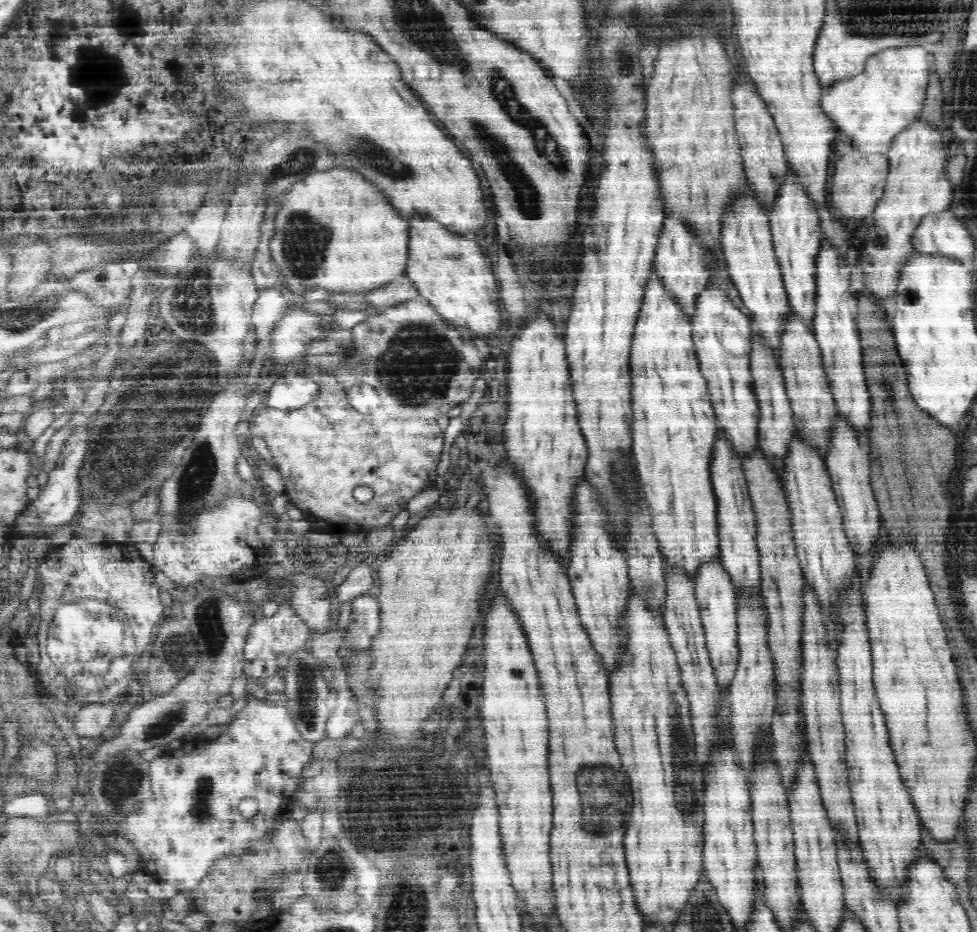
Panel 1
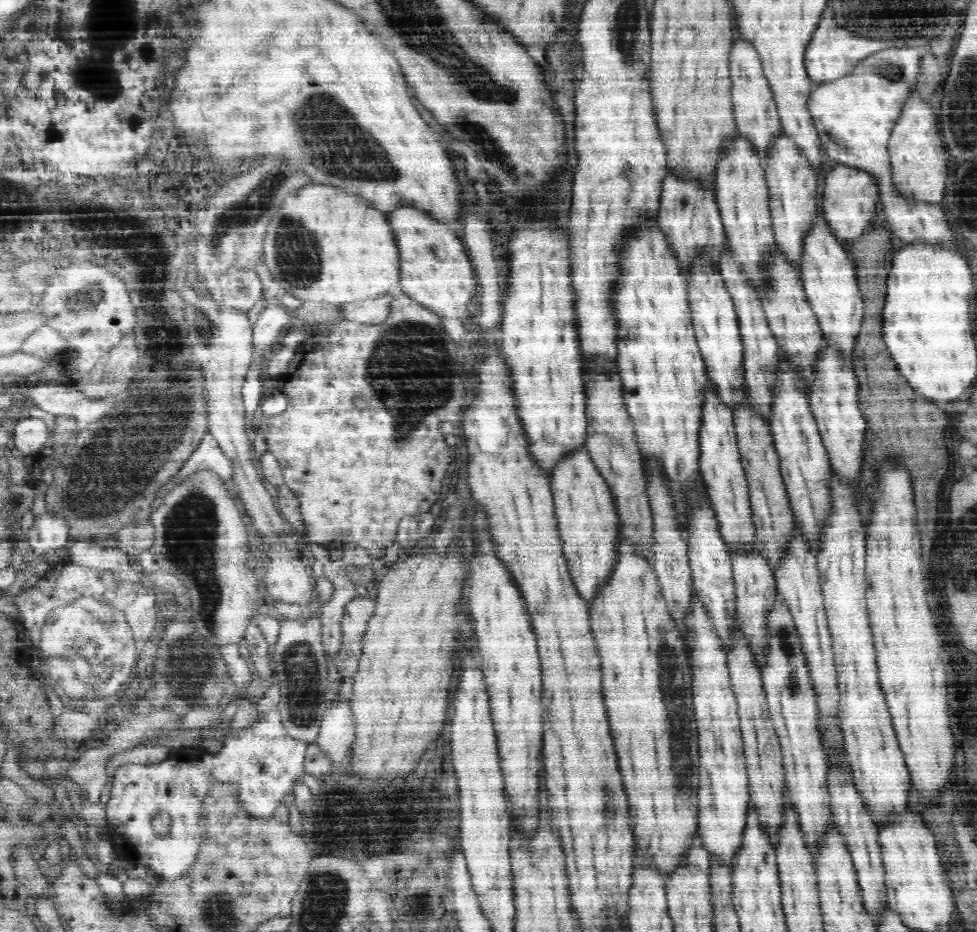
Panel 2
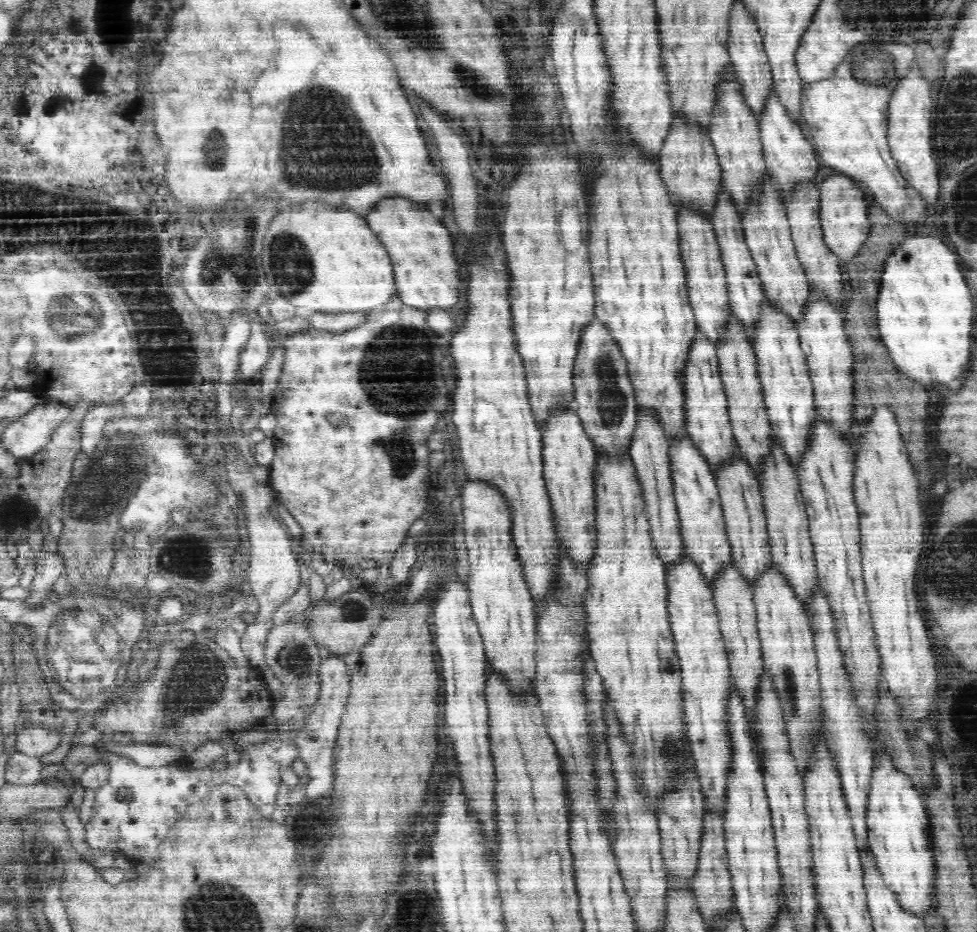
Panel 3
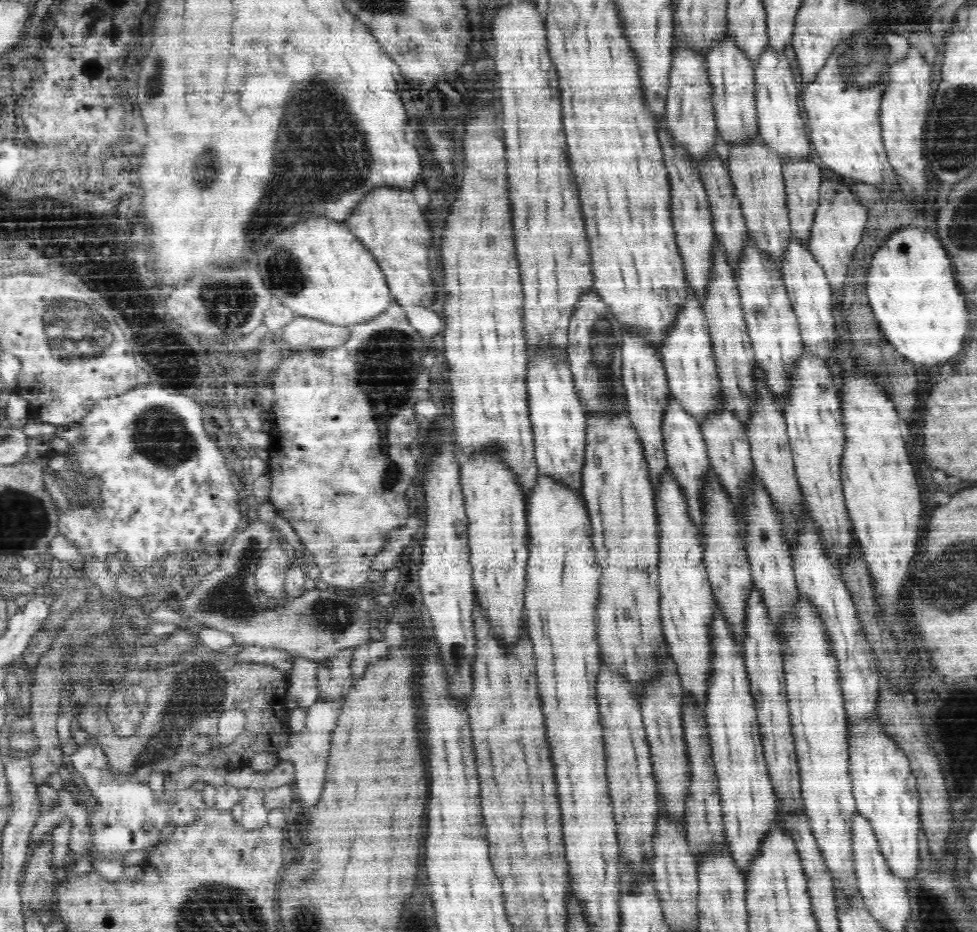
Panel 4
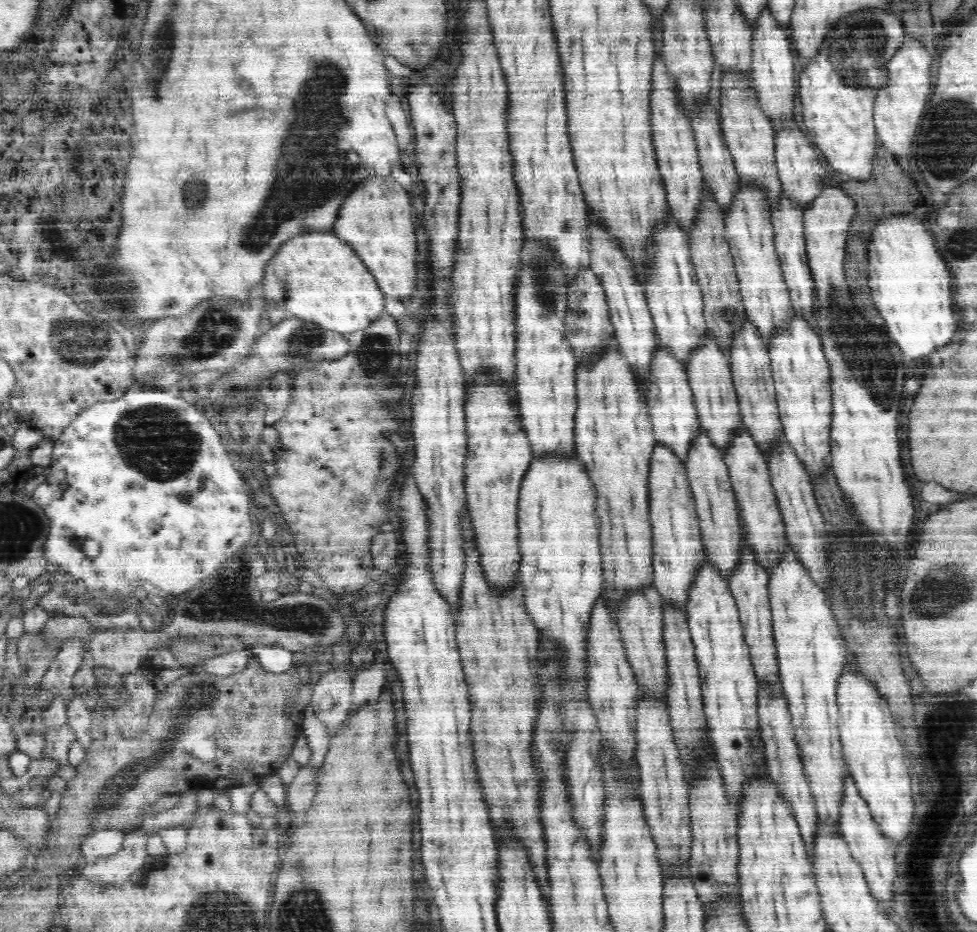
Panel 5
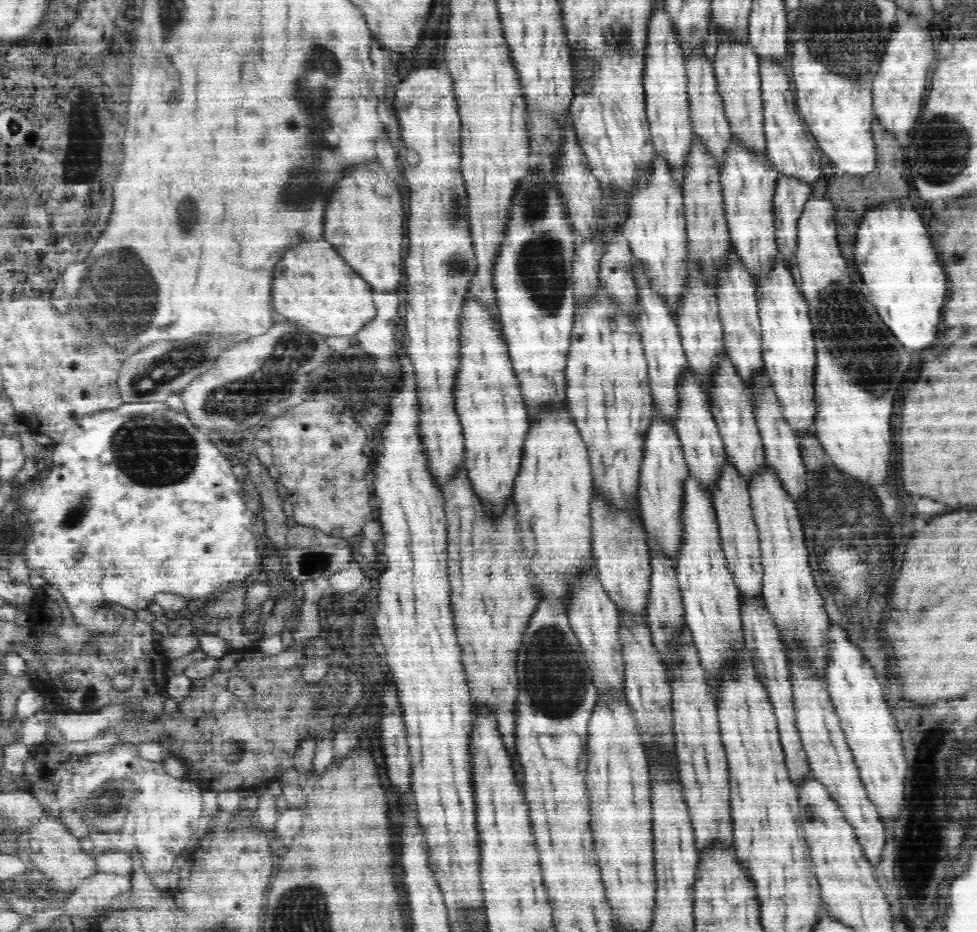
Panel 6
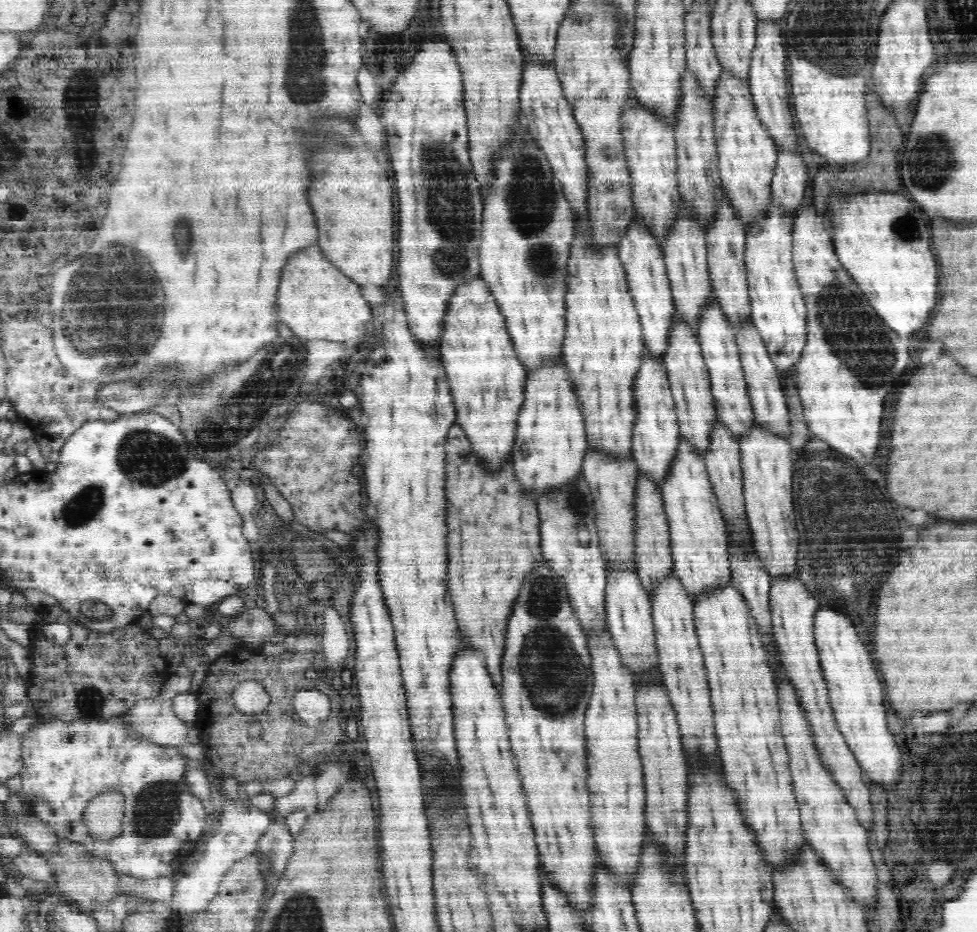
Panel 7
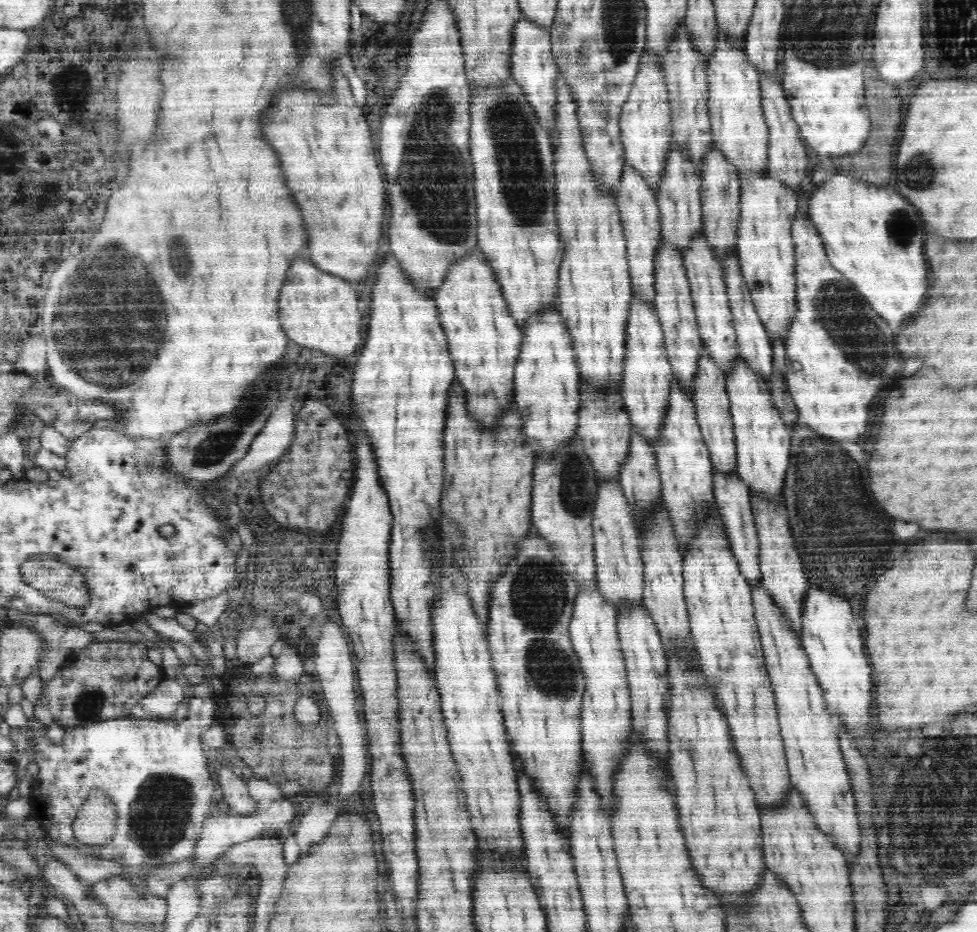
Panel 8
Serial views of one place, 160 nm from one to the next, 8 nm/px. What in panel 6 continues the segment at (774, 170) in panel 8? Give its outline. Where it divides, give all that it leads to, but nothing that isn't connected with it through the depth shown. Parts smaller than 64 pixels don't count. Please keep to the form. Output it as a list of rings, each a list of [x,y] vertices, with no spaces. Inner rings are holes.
[[[780,174],[773,196],[775,237],[778,257],[782,256],[788,264],[795,261],[798,248],[798,221],[806,202],[814,194],[811,186],[802,180]]]

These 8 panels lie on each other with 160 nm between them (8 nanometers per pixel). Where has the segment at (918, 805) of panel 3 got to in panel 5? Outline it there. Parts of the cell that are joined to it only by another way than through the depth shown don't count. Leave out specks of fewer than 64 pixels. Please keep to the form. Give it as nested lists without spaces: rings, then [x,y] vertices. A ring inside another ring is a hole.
[[[848,664],[843,666],[837,693],[840,740],[848,774],[852,775],[853,784],[868,805],[880,832],[900,842],[908,836],[914,802],[910,792],[910,776],[906,776],[908,772],[902,755],[904,749],[894,731],[894,717],[884,697],[880,696],[862,673],[851,672]]]

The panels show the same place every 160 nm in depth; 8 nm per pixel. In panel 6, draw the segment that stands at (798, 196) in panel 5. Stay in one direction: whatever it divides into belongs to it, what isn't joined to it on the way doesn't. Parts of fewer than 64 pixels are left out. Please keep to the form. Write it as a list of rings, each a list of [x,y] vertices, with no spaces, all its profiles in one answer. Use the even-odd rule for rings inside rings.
[[[761,63],[759,73],[762,82],[764,134],[767,139],[766,156],[779,174],[802,180],[804,184],[812,186],[822,172],[820,156],[808,140],[806,130],[796,113],[797,106],[794,106],[795,95],[790,90],[790,77],[786,75],[786,70],[778,69],[778,66],[770,63]]]

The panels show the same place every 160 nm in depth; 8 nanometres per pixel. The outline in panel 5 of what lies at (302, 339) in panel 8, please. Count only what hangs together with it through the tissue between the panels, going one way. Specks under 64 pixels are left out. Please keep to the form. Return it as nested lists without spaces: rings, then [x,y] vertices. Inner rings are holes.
[[[310,231],[296,236],[268,262],[264,294],[282,304],[292,317],[315,322],[326,330],[345,335],[362,330],[385,312],[385,294],[380,292],[375,275],[354,252],[334,231]]]

